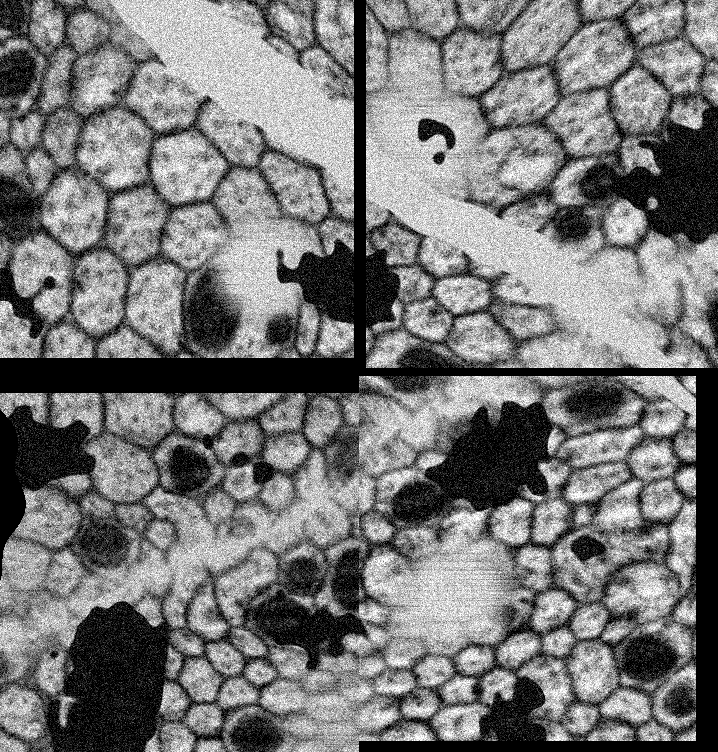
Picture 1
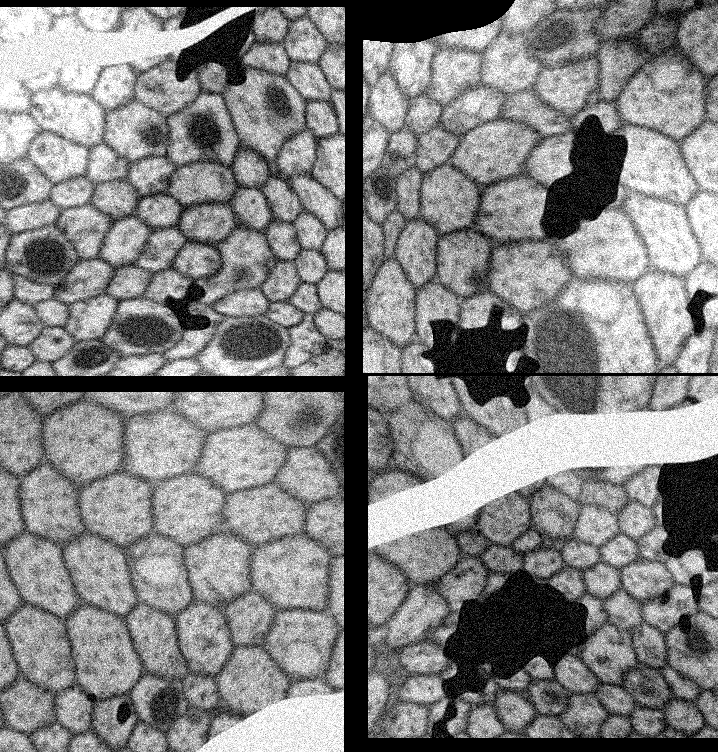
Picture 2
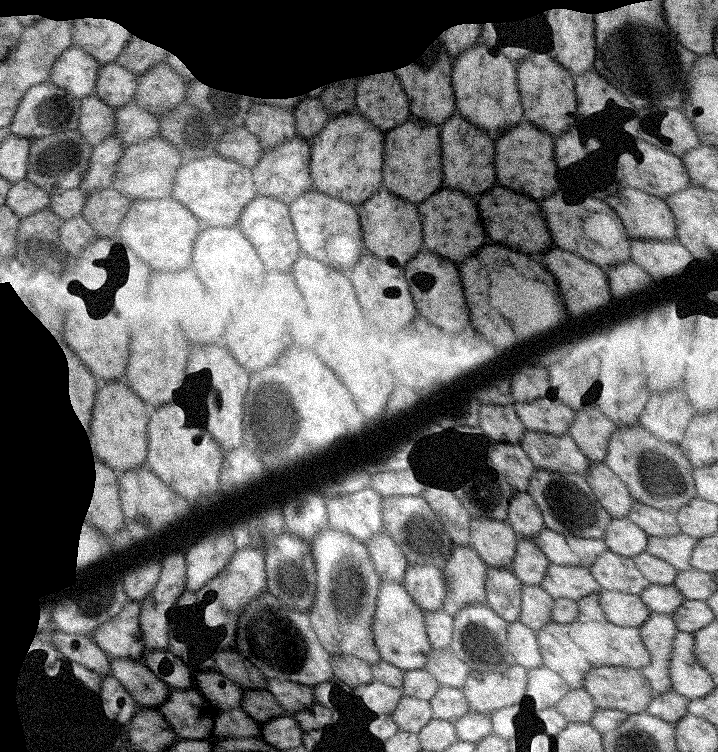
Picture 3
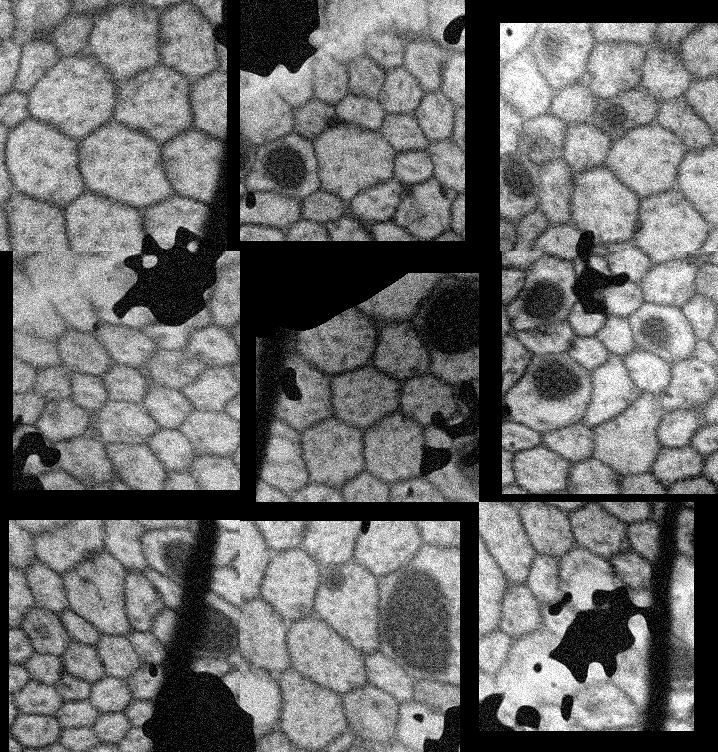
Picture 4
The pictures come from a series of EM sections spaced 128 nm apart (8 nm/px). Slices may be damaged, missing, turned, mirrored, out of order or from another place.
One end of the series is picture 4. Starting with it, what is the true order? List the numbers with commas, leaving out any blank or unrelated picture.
4, 2, 1, 3

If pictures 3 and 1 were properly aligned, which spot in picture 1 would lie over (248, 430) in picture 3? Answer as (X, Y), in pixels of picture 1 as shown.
(192, 320)

